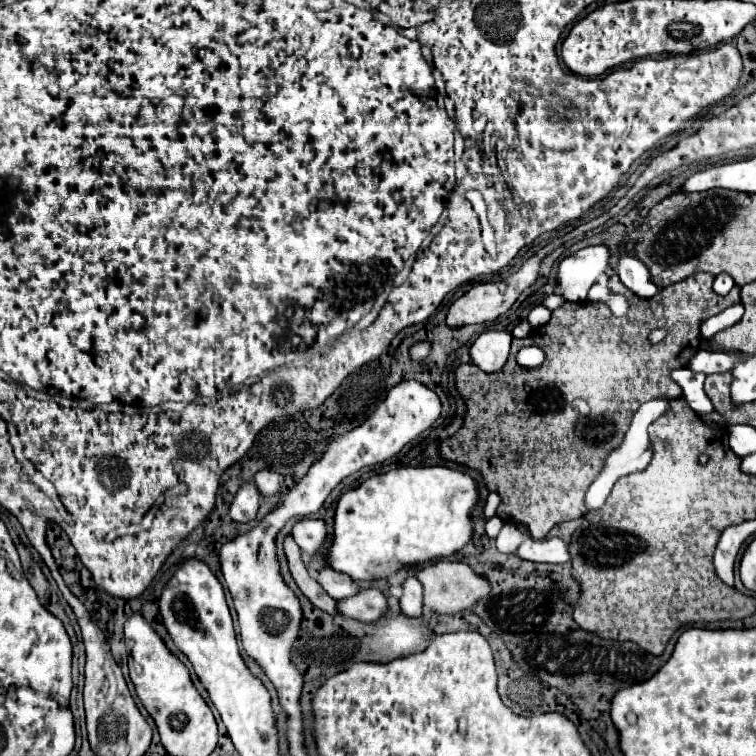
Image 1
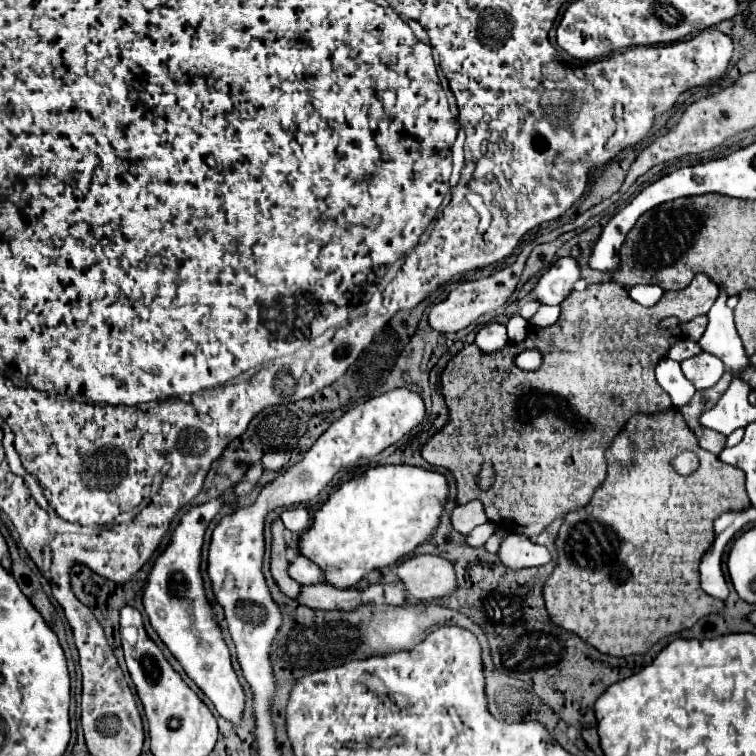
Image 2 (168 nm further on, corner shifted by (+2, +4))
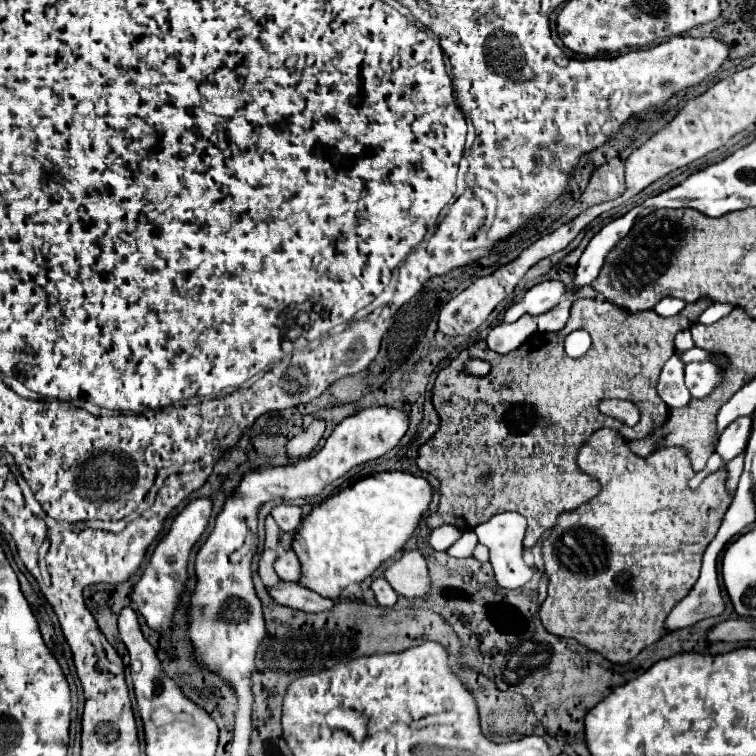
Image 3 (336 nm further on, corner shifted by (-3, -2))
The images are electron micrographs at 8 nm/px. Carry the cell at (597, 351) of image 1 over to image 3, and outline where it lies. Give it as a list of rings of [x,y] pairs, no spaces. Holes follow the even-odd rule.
[[[702,296],[702,300],[696,300],[696,302],[692,302],[692,304],[686,304],[682,312],[678,312],[678,314],[674,314],[674,316],[670,316],[670,318],[662,318],[662,316],[658,316],[654,310],[626,312],[626,308],[618,308],[616,304],[610,304],[610,300],[578,298],[578,300],[574,300],[574,304],[572,304],[570,318],[568,318],[568,326],[566,326],[562,332],[556,332],[556,334],[536,332],[536,334],[530,336],[530,340],[526,340],[520,348],[516,348],[514,352],[504,354],[504,356],[492,352],[492,350],[486,346],[484,340],[480,340],[480,342],[472,344],[468,350],[460,352],[460,356],[458,356],[456,360],[452,360],[444,370],[440,370],[440,374],[438,374],[438,378],[436,378],[436,384],[434,384],[434,390],[432,390],[432,404],[434,404],[436,412],[440,414],[442,424],[440,424],[440,430],[438,430],[426,444],[420,446],[418,458],[416,458],[418,468],[424,470],[424,472],[430,472],[430,474],[436,476],[436,478],[440,480],[440,484],[442,484],[442,490],[440,490],[440,508],[438,508],[436,514],[432,514],[432,516],[426,520],[426,524],[428,524],[430,528],[438,528],[438,526],[442,526],[442,524],[456,524],[456,526],[460,526],[460,528],[470,530],[470,528],[476,528],[478,524],[490,520],[490,518],[492,518],[494,514],[498,514],[498,512],[516,510],[518,514],[522,514],[522,516],[528,520],[528,530],[526,530],[524,546],[526,546],[526,548],[534,546],[534,544],[542,538],[542,534],[556,524],[556,520],[558,520],[560,514],[570,512],[570,510],[582,506],[584,502],[592,500],[592,498],[602,490],[602,486],[600,486],[592,476],[586,476],[586,472],[582,472],[582,470],[578,468],[578,464],[576,464],[576,456],[578,456],[578,452],[580,452],[580,444],[584,444],[584,442],[590,438],[590,434],[594,434],[596,430],[608,426],[608,428],[618,430],[618,432],[620,432],[624,438],[628,438],[628,440],[638,440],[638,438],[650,436],[654,430],[658,430],[658,428],[668,420],[668,406],[666,406],[666,402],[656,394],[658,376],[660,376],[662,366],[666,364],[666,360],[674,354],[674,336],[676,336],[680,330],[688,330],[692,324],[696,324],[698,318],[700,318],[700,314],[702,314],[710,304],[712,304],[712,300],[706,298],[706,296]],[[580,328],[586,330],[586,332],[592,336],[592,346],[590,346],[590,350],[588,350],[582,358],[576,358],[576,360],[574,360],[574,358],[568,358],[566,352],[564,352],[564,338],[566,338],[566,334],[570,334],[572,330],[580,330]],[[474,358],[486,360],[486,362],[490,364],[490,372],[484,374],[484,376],[468,374],[468,372],[466,372],[466,364],[468,364],[470,360],[474,360]],[[602,396],[606,396],[606,398],[624,398],[624,400],[634,402],[634,404],[638,406],[638,410],[640,410],[640,422],[632,428],[632,426],[626,426],[624,422],[620,422],[620,420],[616,420],[616,418],[604,416],[604,414],[598,410],[598,404],[600,404]],[[482,474],[490,474],[490,476],[492,476],[492,480],[490,480],[490,484],[488,484],[486,490],[478,490],[478,488],[476,488],[476,480],[478,480]]]

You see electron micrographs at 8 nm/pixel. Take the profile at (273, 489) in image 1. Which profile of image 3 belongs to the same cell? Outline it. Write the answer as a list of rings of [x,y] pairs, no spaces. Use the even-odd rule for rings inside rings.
[[[314,422],[306,432],[294,436],[286,446],[288,458],[304,458],[304,456],[308,456],[314,450],[314,446],[318,444],[318,440],[322,438],[322,434],[324,434],[324,422]]]

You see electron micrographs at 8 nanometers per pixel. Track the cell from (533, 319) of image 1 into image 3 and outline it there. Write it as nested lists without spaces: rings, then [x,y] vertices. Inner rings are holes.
[[[552,308],[550,312],[544,312],[538,316],[538,330],[540,332],[560,332],[566,326],[568,320],[568,308]]]

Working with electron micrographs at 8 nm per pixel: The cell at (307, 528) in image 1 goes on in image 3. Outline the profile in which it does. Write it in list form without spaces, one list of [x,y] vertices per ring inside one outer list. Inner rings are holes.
[[[278,504],[272,510],[272,516],[282,532],[296,532],[302,524],[302,508],[292,504]]]

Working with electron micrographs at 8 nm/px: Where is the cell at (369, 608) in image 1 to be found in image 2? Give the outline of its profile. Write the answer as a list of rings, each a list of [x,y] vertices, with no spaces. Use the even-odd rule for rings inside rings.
[[[309,584],[301,586],[297,602],[313,610],[353,610],[361,606],[361,592],[353,588],[337,590],[325,584]]]

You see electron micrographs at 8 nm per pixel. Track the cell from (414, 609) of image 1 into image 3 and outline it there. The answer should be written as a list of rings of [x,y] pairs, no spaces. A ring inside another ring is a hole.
[[[376,578],[372,582],[372,590],[380,606],[394,606],[398,602],[398,594],[392,590],[392,586],[384,578]]]

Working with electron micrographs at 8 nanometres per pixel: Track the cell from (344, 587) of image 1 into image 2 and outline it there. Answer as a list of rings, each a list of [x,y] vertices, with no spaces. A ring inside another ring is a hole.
[[[295,556],[293,562],[289,564],[289,576],[299,582],[299,584],[313,584],[313,582],[323,582],[321,570],[313,562],[309,562],[305,556]]]

